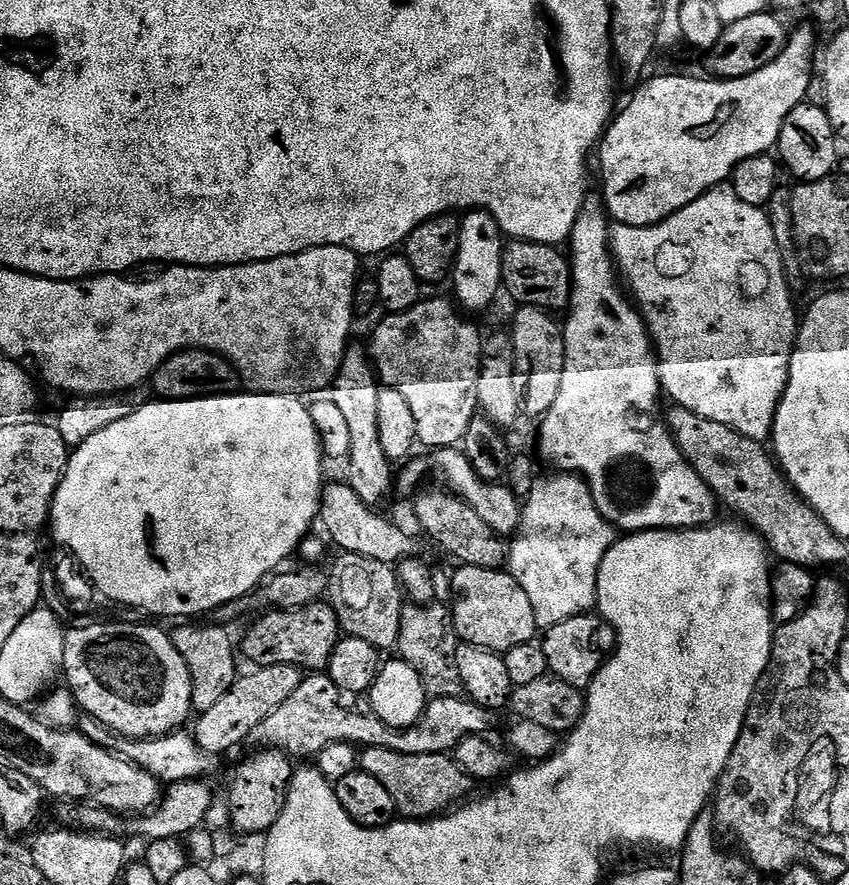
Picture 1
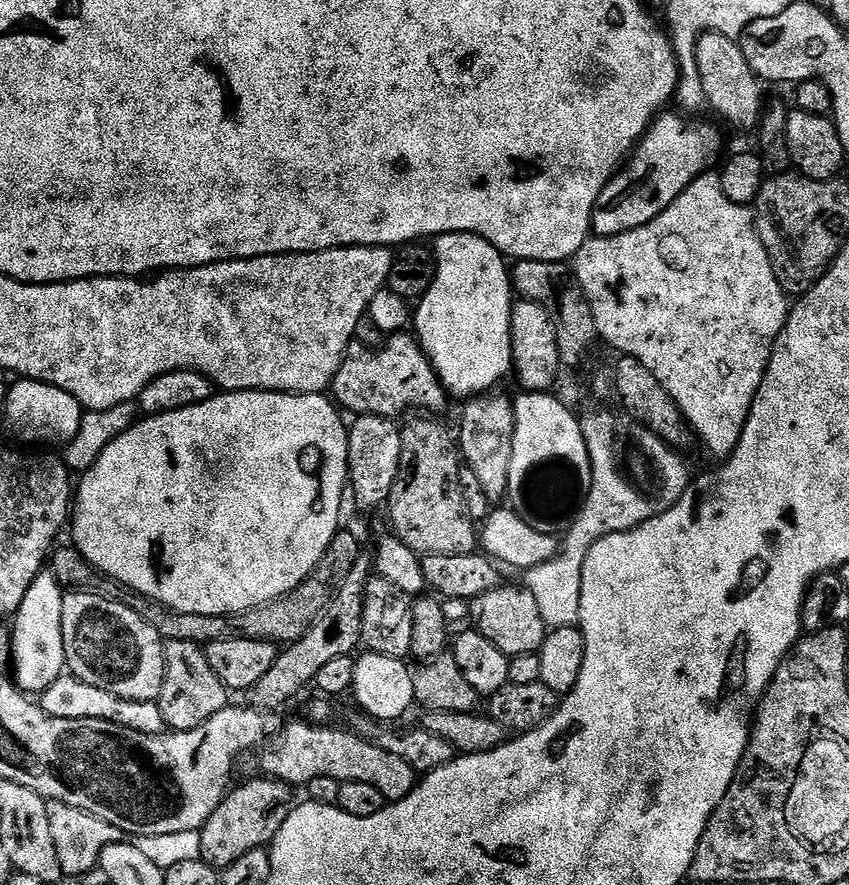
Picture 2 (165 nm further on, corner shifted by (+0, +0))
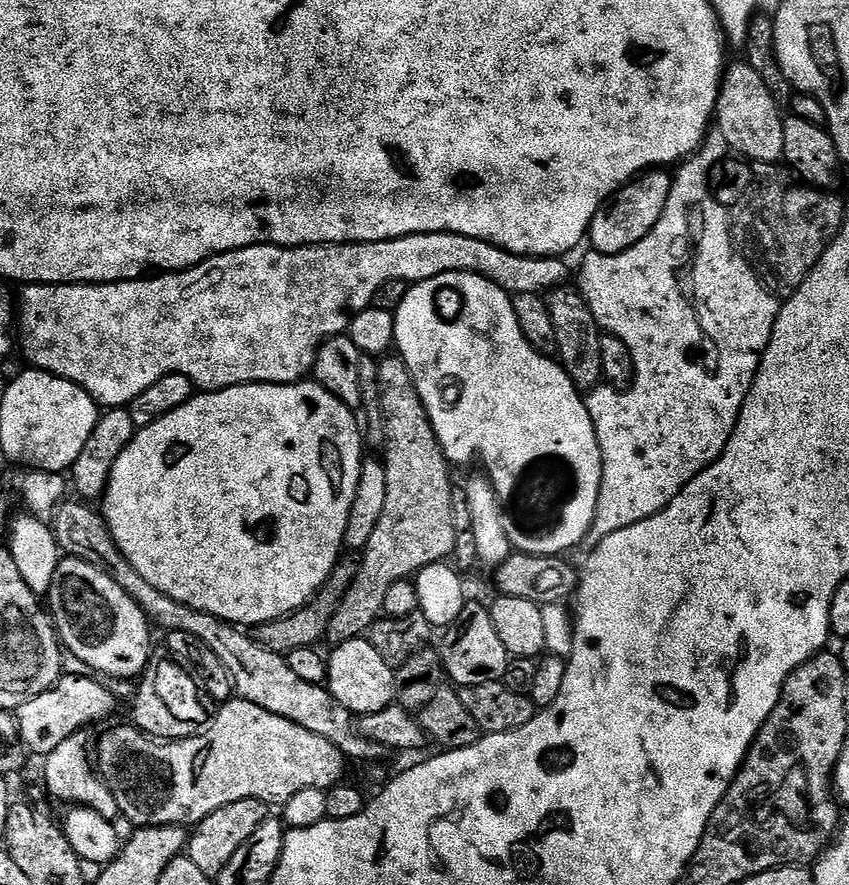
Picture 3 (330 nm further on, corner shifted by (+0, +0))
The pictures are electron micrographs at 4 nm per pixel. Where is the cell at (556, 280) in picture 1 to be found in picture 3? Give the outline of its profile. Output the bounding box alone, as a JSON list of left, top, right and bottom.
[546,287,604,394]

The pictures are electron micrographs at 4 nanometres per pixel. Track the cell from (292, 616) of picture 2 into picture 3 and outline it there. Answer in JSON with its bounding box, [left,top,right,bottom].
[250,558,359,654]

